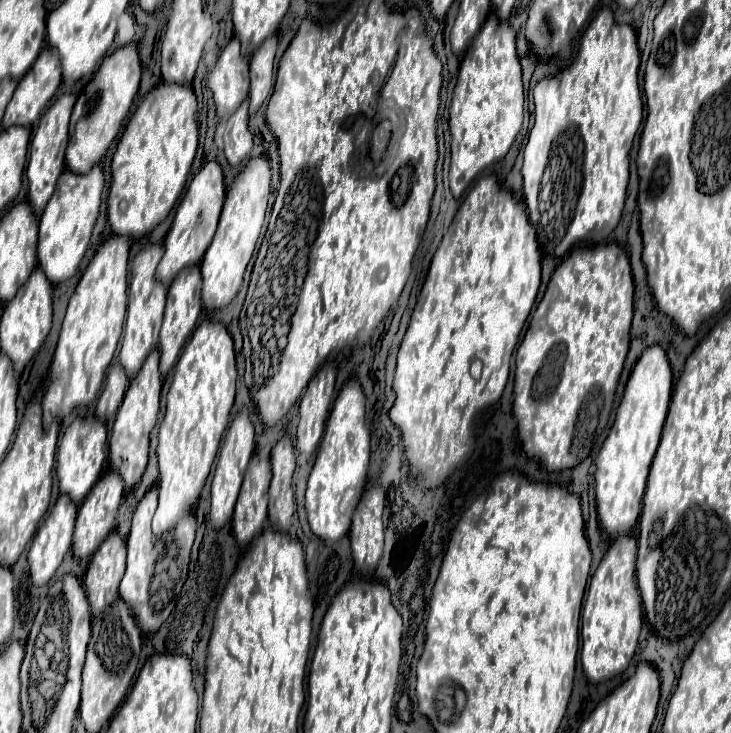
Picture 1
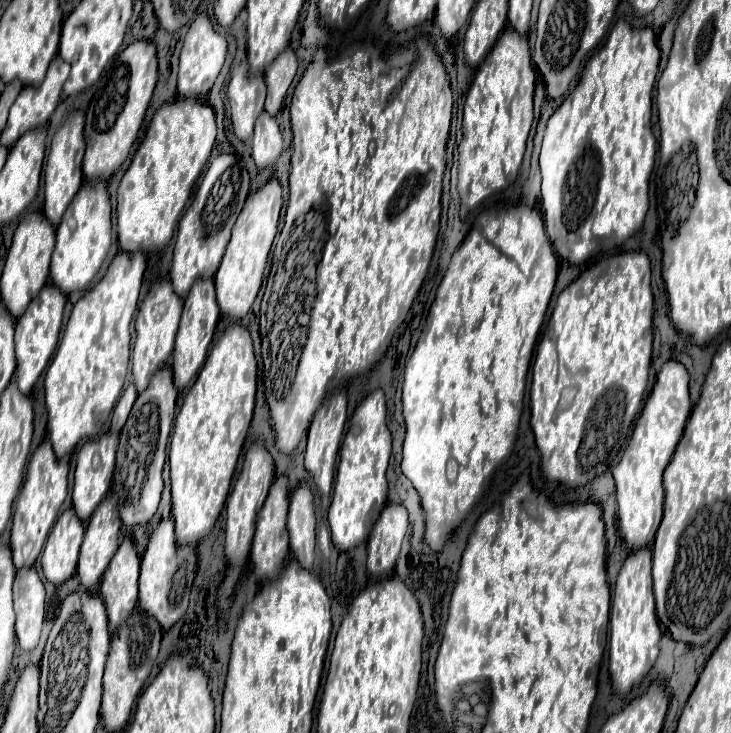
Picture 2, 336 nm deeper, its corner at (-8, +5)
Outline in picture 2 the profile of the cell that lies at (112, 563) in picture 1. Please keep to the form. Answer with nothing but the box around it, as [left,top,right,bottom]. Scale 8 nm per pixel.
[100,539,140,631]

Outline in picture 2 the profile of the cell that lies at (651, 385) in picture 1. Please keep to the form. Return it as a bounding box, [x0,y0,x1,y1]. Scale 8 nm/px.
[612,361,690,549]

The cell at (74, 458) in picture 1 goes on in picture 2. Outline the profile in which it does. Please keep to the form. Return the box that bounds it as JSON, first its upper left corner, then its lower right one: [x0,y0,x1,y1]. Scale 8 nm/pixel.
[74,433,118,521]

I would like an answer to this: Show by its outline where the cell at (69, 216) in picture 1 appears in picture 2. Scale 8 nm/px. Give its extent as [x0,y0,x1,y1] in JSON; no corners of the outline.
[50,181,112,293]

